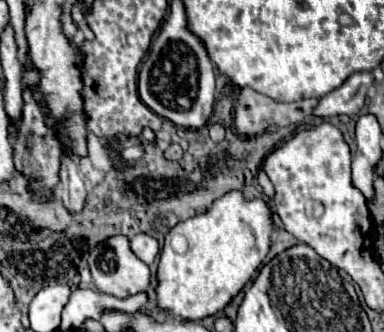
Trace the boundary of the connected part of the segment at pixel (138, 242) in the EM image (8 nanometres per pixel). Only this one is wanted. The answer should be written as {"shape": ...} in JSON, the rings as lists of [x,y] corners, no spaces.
{"shape":[[[138,234],[130,240],[130,248],[132,252],[146,264],[152,264],[154,258],[158,256],[160,252],[160,244],[156,238],[150,238],[148,234]]]}

